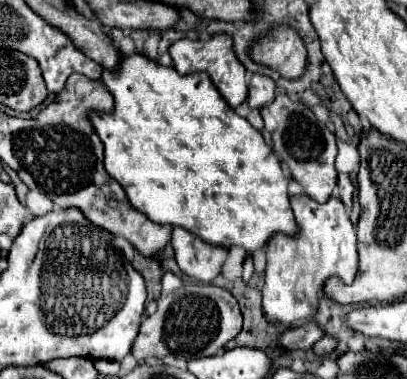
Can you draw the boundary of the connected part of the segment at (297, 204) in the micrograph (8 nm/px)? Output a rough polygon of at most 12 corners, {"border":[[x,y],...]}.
{"border":[[291,197],[301,233],[269,241],[267,321],[315,317],[323,285],[357,273],[345,205]]}

